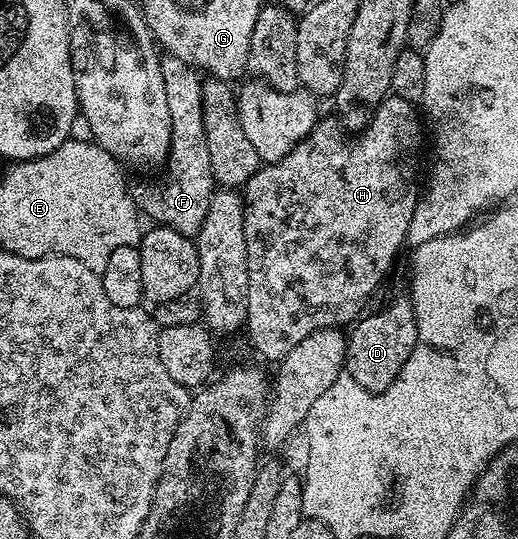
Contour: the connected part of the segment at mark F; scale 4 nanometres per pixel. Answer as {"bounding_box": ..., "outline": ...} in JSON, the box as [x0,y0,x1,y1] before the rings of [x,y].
{"bounding_box":[131,53,215,237],"outline":[[[168,53],[161,55],[161,72],[171,109],[171,145],[163,168],[165,180],[162,181],[161,188],[133,183],[131,192],[142,216],[150,215],[154,224],[175,229],[175,233],[195,237],[203,225],[203,217],[207,217],[207,205],[211,205],[215,190],[211,153],[207,153],[207,137],[203,133],[203,79],[196,67],[190,67],[182,59],[176,59]]]}

